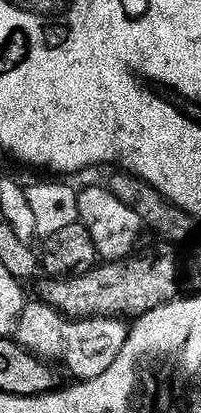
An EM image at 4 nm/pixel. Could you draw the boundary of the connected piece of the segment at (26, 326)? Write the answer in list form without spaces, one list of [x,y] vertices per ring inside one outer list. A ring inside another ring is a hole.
[[[30,303],[22,310],[16,340],[22,348],[47,363],[63,361],[79,382],[92,381],[116,363],[128,336],[128,325],[122,319],[98,319],[89,324],[90,333],[82,325],[85,324],[75,323],[63,313],[57,313],[51,305]]]

